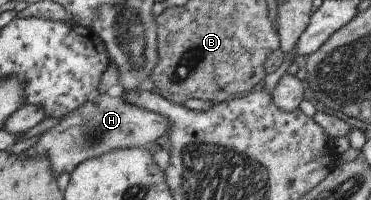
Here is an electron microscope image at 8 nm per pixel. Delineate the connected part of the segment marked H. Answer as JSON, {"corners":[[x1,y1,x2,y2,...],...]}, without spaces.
{"corners":[[98,93,93,100,85,102,77,109,48,129,36,144,22,152,25,157,45,154,55,178,64,171,70,174,83,160,107,153,109,150,148,146,156,138,165,136,169,130,167,118,106,93]]}

